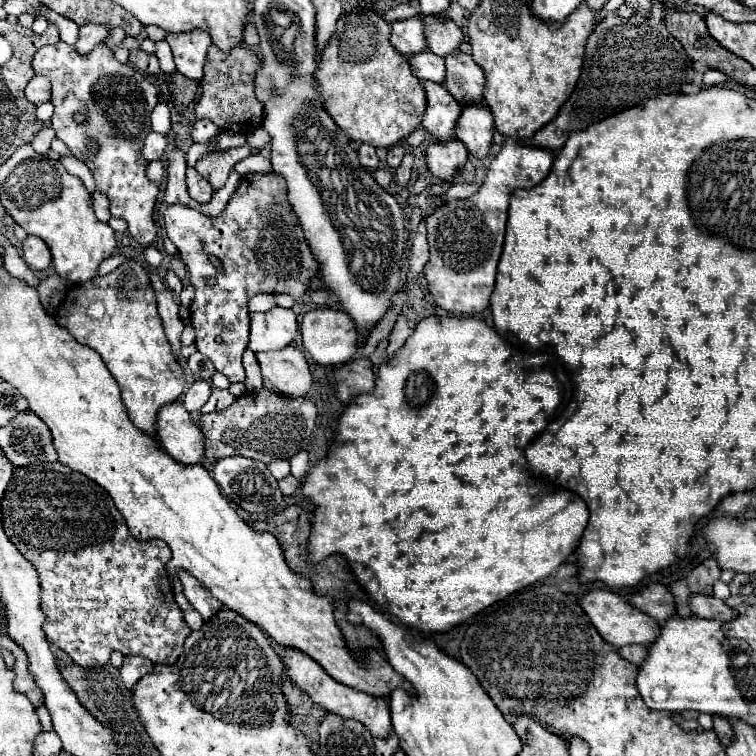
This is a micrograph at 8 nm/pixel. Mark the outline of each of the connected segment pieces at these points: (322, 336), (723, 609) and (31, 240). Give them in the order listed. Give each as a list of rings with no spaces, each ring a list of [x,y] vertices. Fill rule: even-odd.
[[[315,309],[303,315],[301,321],[303,347],[319,365],[341,365],[345,359],[353,359],[359,351],[359,333],[355,323],[341,309]]]
[[[693,595],[691,609],[701,619],[721,619],[723,623],[735,619],[735,609],[727,607],[721,599],[715,599],[709,595]]]
[[[27,235],[21,249],[23,249],[23,259],[31,269],[41,271],[51,265],[51,253],[43,239],[39,239],[35,235]]]

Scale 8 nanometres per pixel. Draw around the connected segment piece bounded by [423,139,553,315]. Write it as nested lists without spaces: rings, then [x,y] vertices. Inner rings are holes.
[[[507,139],[499,155],[491,161],[481,189],[473,197],[465,201],[447,201],[425,219],[431,257],[423,267],[423,275],[435,303],[441,309],[473,315],[489,307],[505,239],[509,197],[515,189],[531,189],[539,185],[539,181],[547,177],[551,165],[553,151],[525,147]]]

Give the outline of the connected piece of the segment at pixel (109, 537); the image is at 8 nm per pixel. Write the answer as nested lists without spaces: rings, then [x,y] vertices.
[[[59,461],[15,467],[13,475],[7,493],[3,495],[3,529],[9,541],[39,573],[45,637],[83,667],[105,665],[113,651],[141,655],[155,665],[173,665],[191,631],[173,599],[171,581],[165,571],[165,565],[171,559],[167,543],[131,537],[125,519],[109,493],[83,473],[69,469]]]

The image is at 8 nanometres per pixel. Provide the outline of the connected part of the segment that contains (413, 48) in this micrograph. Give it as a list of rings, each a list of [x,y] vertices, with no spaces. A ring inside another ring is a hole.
[[[419,17],[391,23],[389,41],[401,55],[427,51],[427,43],[423,39],[423,23]]]

